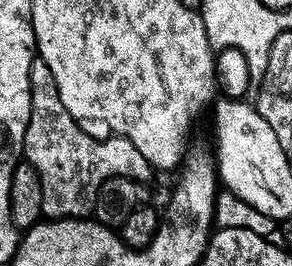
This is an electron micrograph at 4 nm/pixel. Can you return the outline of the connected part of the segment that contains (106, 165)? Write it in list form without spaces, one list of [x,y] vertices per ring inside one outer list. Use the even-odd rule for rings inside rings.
[[[39,56],[33,57],[30,64],[30,120],[26,124],[24,133],[23,157],[38,172],[38,180],[42,180],[42,212],[45,219],[89,217],[96,209],[96,197],[102,184],[111,178],[133,178],[146,183],[153,181],[154,168],[148,163],[146,156],[142,156],[142,152],[138,152],[138,148],[130,144],[130,140],[119,136],[108,136],[105,142],[99,142],[96,136],[88,133],[87,136],[80,136],[86,142],[86,144],[80,142],[86,154],[92,154],[88,160],[88,164],[92,164],[92,174],[88,176],[88,180],[84,182],[66,180],[74,174],[64,172],[64,180],[56,176],[54,182],[52,172],[58,174],[58,170],[46,170],[46,148],[52,148],[52,154],[56,156],[56,164],[58,164],[58,134],[60,132],[66,134],[66,140],[68,134],[74,134],[76,138],[70,140],[78,140],[78,134],[85,129],[83,125],[74,128],[77,119],[66,120],[66,112],[62,110],[66,110],[66,104],[62,104],[62,96],[58,96],[58,88],[54,84],[54,76],[50,68],[46,68],[46,64]]]

